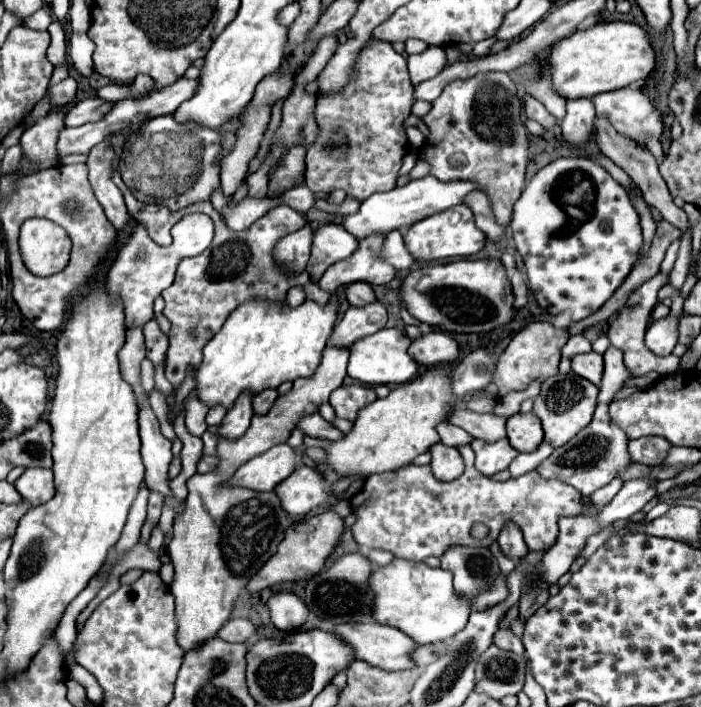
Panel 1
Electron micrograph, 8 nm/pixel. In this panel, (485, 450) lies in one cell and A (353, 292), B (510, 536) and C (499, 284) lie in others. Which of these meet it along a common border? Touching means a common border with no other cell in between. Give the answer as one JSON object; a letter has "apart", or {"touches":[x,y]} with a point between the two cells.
{"A":"apart","B":"apart","C":"apart"}

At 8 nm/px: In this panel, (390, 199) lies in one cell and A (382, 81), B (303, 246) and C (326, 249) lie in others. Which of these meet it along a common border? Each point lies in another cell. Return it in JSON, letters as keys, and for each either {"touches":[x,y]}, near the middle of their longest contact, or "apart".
{"A":{"touches":[377,192]},"B":"apart","C":{"touches":[349,232]}}

